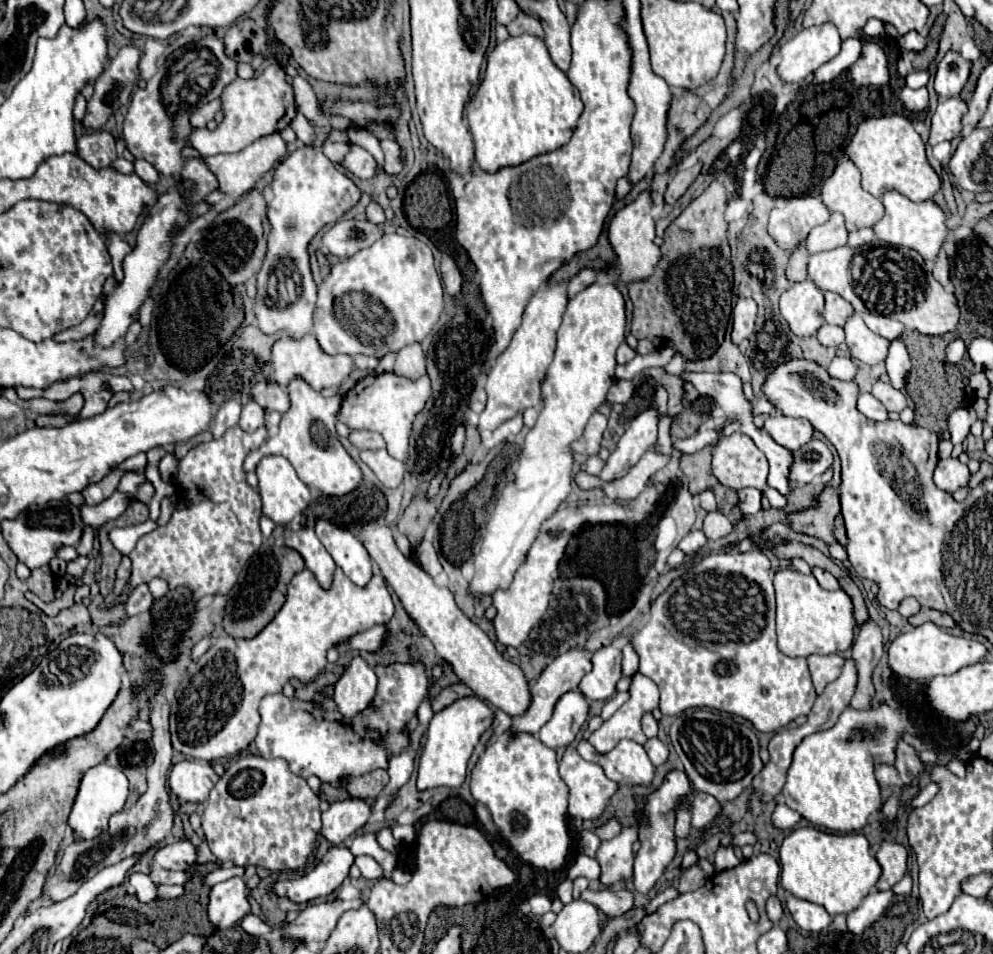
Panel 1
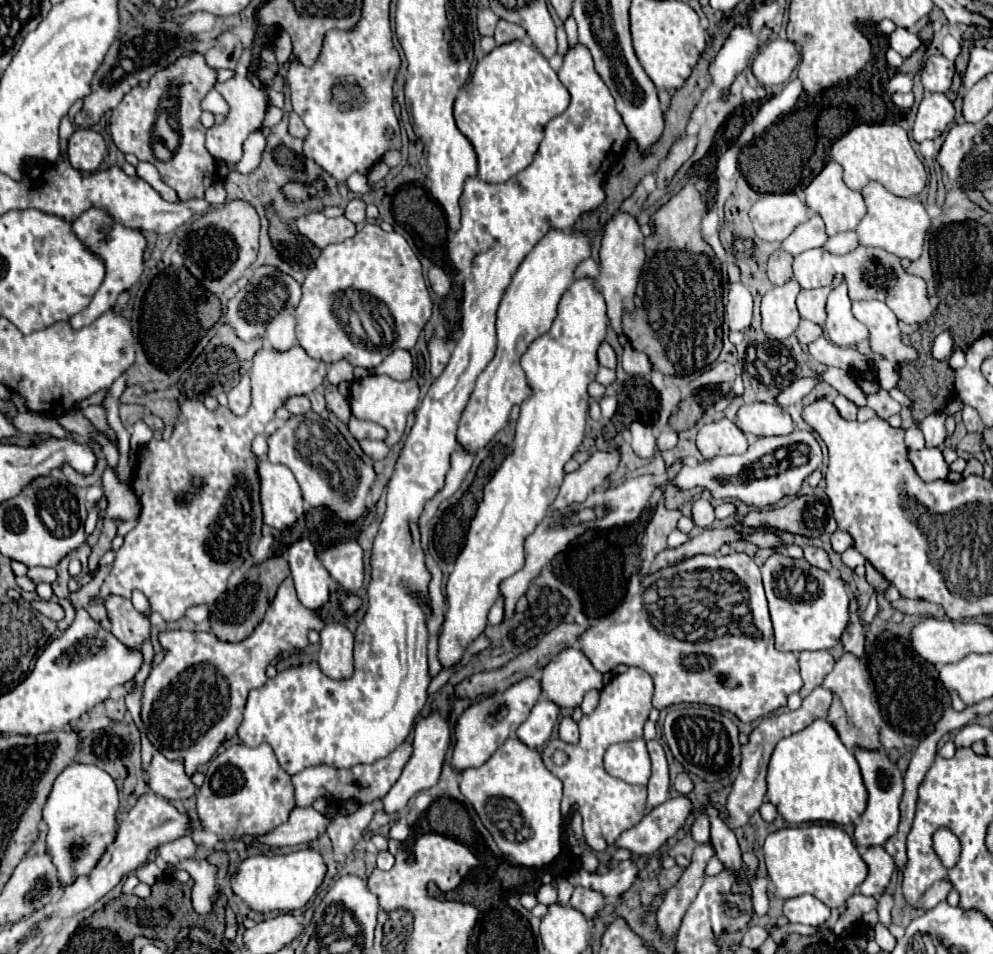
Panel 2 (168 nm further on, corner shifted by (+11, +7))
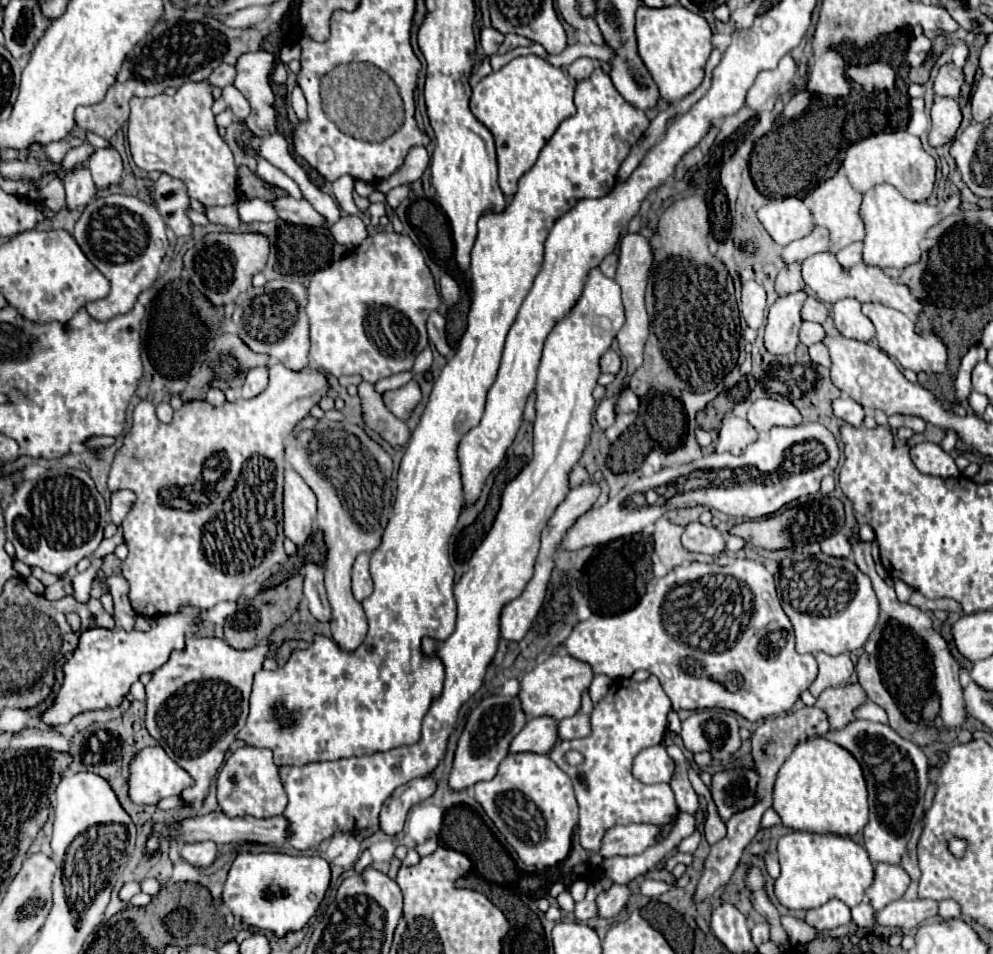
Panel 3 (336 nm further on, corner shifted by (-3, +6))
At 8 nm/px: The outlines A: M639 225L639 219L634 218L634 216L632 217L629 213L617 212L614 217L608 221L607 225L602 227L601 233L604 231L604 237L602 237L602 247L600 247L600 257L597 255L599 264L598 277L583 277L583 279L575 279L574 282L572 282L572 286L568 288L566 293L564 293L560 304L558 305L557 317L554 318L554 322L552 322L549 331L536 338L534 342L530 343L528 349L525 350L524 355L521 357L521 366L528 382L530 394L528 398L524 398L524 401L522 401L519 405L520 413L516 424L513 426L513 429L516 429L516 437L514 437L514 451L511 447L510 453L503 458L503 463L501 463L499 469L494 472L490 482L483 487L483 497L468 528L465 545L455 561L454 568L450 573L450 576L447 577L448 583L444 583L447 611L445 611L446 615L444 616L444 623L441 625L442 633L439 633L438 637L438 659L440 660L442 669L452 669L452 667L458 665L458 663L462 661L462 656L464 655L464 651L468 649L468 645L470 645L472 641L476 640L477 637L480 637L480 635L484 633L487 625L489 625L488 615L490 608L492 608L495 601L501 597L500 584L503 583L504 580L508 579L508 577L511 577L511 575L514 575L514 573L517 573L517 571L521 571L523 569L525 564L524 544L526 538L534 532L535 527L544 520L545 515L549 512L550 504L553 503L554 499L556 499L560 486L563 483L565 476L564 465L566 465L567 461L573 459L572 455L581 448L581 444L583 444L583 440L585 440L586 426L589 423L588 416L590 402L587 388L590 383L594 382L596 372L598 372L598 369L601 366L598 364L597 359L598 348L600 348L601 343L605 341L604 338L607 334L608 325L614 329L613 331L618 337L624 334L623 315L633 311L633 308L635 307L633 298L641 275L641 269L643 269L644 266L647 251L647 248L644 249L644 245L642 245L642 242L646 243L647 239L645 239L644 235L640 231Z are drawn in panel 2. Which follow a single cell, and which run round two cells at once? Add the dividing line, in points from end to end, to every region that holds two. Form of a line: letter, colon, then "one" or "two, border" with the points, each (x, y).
A: two, border (595, 278), (596, 287), (604, 299), (606, 317), (609, 324)

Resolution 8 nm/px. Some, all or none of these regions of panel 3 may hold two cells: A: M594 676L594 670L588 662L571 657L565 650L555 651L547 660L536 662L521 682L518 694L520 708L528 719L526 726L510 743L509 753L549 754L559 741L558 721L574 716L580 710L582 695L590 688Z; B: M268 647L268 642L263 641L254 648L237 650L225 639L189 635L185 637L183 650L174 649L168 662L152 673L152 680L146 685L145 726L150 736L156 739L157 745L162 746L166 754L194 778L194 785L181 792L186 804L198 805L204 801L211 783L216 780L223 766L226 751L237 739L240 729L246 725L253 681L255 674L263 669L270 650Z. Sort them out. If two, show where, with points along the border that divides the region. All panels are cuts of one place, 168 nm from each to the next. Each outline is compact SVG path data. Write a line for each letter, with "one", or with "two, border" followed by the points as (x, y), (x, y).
A: two, border (528, 718), (530, 716), (550, 716), (557, 721)
B: one

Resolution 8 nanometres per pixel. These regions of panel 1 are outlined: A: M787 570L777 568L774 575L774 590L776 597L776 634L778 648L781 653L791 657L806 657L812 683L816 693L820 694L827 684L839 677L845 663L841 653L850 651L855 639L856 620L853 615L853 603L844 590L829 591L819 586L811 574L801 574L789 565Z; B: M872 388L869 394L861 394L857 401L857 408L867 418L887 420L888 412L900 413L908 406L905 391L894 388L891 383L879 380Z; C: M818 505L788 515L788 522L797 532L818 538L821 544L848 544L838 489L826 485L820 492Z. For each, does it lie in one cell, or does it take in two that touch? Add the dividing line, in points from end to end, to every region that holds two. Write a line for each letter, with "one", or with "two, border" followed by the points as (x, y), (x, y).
A: two, border (840, 653), (811, 654), (806, 657)
B: two, border (870, 393), (880, 401), (888, 411)
C: one

